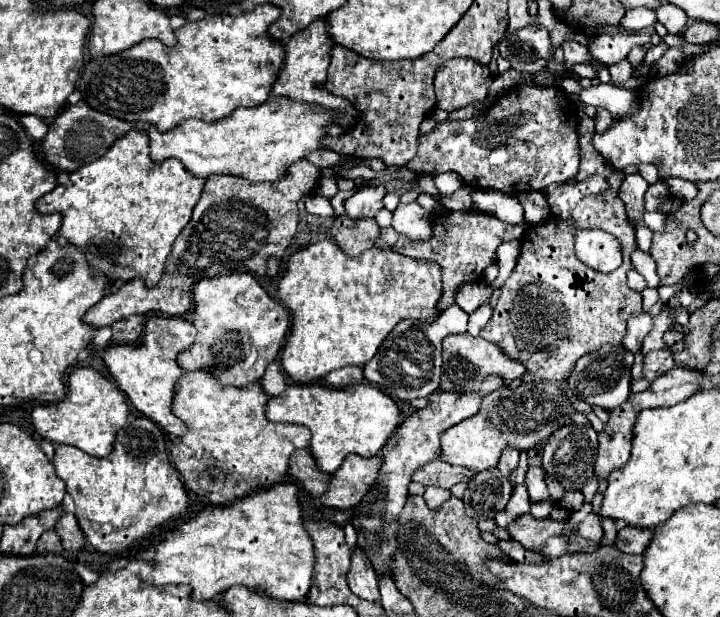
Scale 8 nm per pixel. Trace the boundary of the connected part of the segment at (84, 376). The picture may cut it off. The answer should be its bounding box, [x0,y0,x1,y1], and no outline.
[32,368,128,456]

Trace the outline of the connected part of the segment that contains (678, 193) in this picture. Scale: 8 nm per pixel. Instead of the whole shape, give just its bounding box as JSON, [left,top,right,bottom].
[662,178,698,200]

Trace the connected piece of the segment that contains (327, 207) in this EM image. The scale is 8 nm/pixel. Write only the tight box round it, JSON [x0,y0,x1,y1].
[305,195,335,217]

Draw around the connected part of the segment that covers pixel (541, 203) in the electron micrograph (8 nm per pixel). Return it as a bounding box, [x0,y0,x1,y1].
[516,192,552,224]

